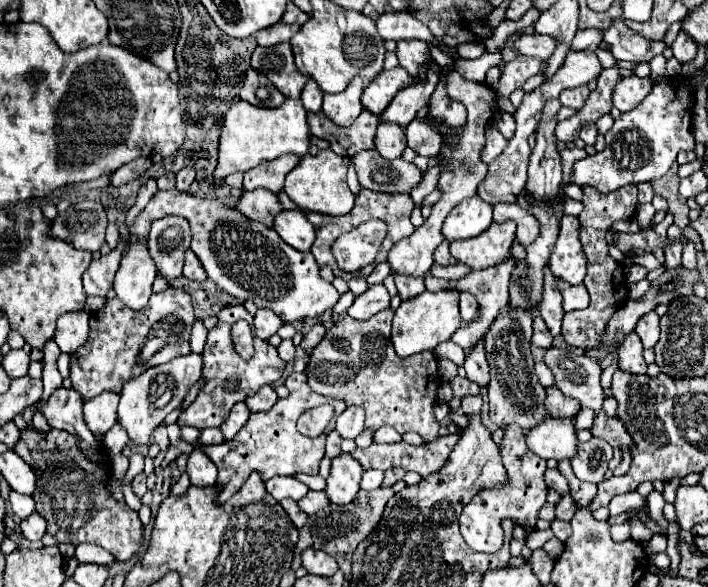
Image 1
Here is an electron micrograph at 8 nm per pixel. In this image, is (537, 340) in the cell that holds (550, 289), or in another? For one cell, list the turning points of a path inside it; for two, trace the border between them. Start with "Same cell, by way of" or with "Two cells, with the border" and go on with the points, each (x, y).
Two cells, with the border (536, 311), (542, 317), (542, 320), (544, 320), (544, 322), (546, 323), (548, 330), (555, 337)

